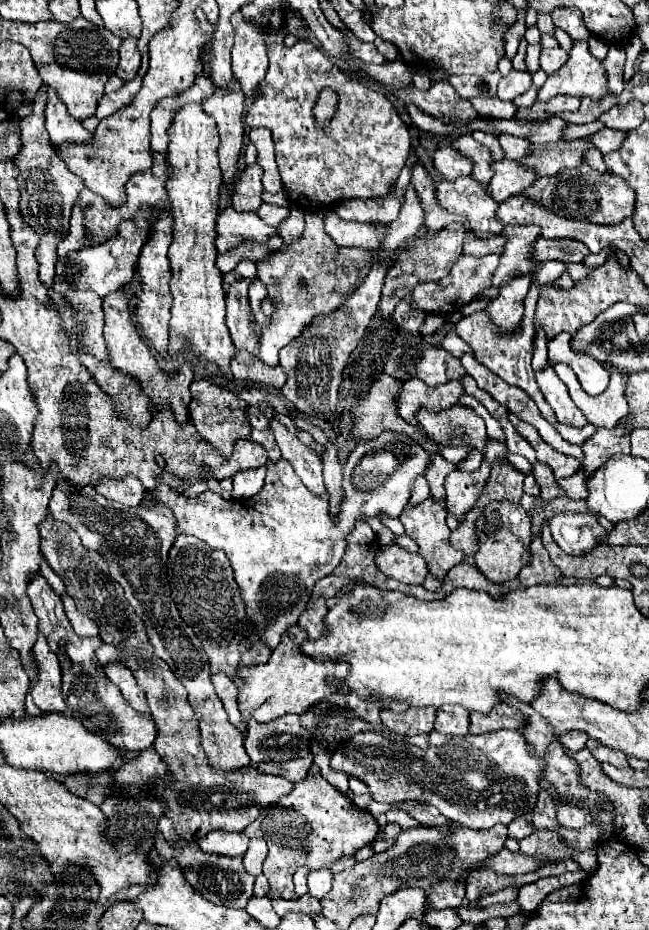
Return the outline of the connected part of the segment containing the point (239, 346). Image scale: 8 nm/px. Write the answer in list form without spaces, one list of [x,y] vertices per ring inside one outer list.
[[[241,280],[227,288],[227,328],[235,344],[235,350],[247,350],[253,356],[257,356],[259,338],[253,334],[253,322],[249,320],[249,284],[249,280]]]

